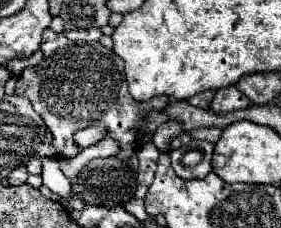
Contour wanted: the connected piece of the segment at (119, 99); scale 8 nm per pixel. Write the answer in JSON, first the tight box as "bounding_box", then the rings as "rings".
{"bounding_box":[16,27,170,161],"rings":[[[50,27],[44,31],[42,47],[44,59],[40,65],[24,69],[16,83],[16,95],[30,99],[34,111],[44,119],[52,133],[52,147],[58,157],[72,159],[80,153],[74,133],[88,125],[104,125],[108,137],[118,141],[118,159],[128,161],[138,149],[138,129],[152,111],[166,109],[170,99],[156,95],[150,101],[136,101],[128,93],[126,73],[120,71],[120,57],[106,49],[102,43],[70,41],[64,33],[54,33]]]}

